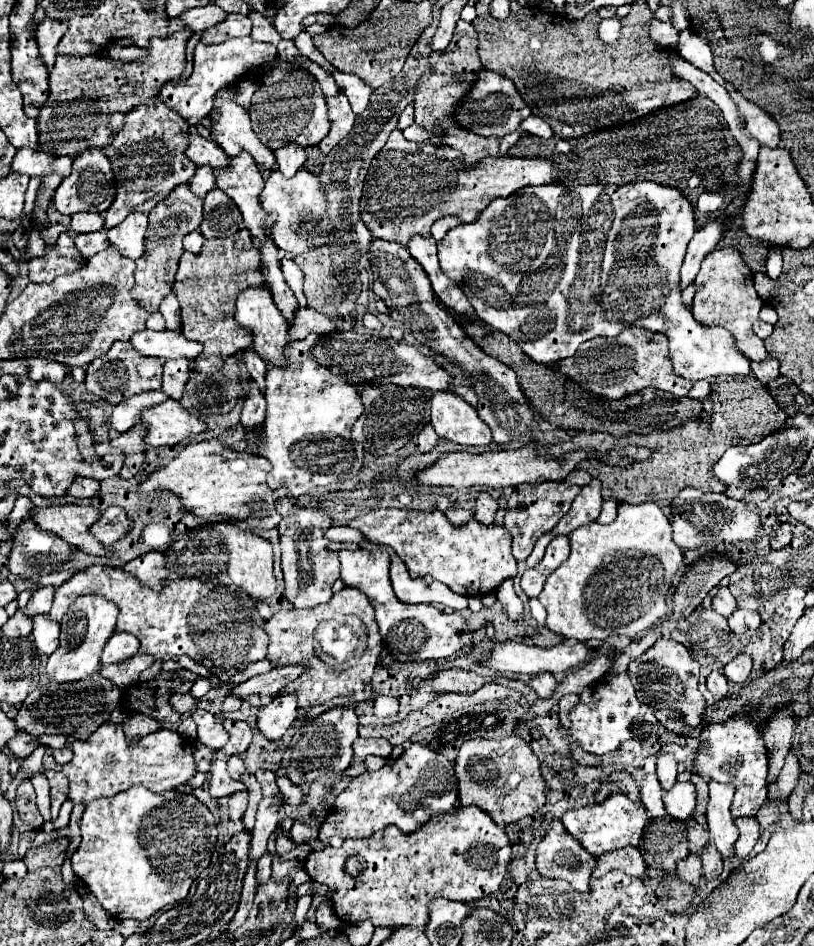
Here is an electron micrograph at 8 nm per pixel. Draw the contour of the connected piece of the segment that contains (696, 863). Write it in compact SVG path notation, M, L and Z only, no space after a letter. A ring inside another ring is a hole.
M689 853L687 859L677 863L677 873L683 881L691 883L691 885L699 885L699 877L701 877L701 857L695 853Z

